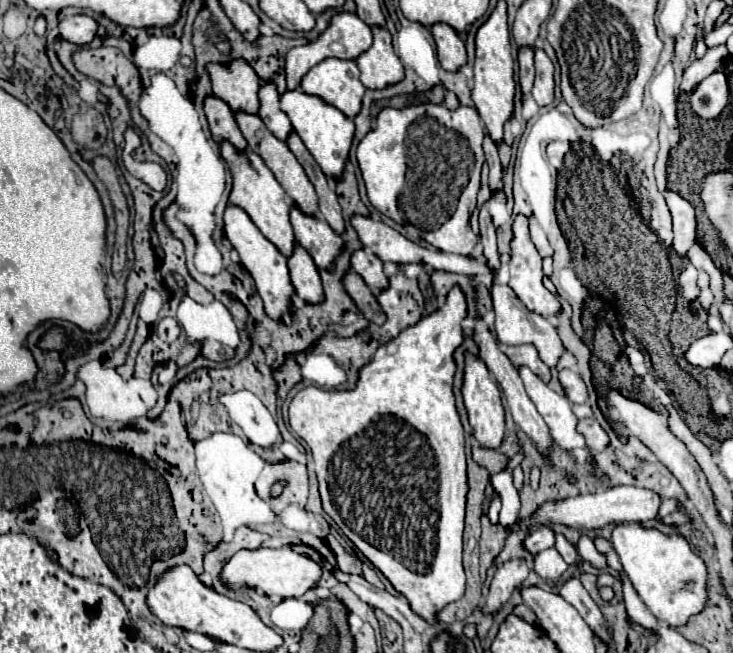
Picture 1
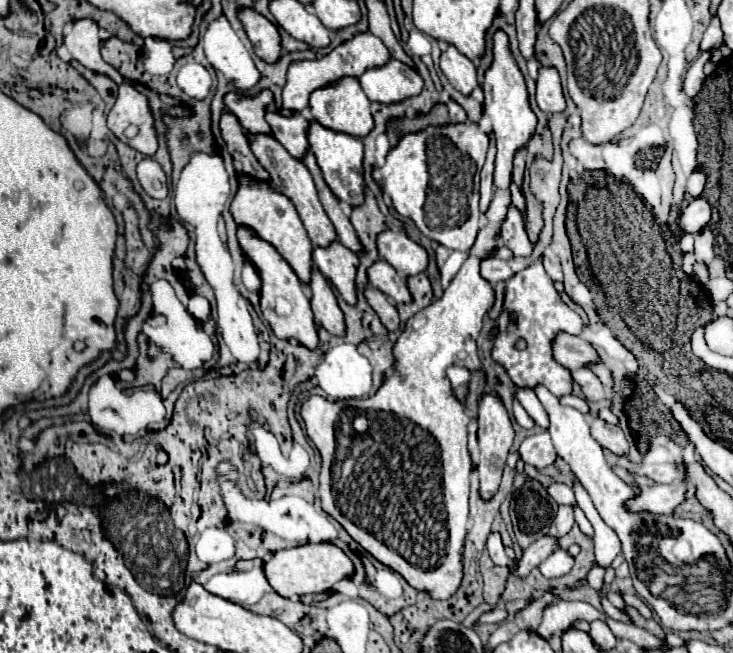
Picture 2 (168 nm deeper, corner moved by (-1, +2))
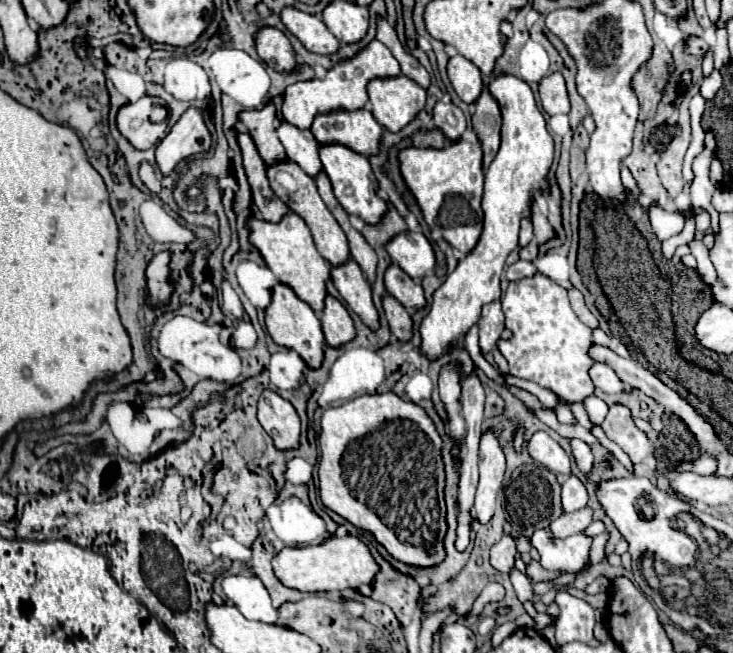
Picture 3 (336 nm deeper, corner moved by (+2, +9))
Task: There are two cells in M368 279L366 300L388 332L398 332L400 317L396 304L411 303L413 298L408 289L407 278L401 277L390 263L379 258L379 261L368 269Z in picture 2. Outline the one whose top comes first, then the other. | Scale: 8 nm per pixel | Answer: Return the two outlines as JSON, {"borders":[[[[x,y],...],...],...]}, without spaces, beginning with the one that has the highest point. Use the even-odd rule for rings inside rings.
{"borders":[[[[379,258],[370,266],[368,279],[369,286],[385,293],[395,304],[411,303],[413,297],[408,289],[407,278],[401,277],[384,259]]],[[[368,286],[365,289],[365,297],[375,313],[380,318],[381,323],[388,329],[388,332],[398,332],[400,329],[400,317],[395,302],[382,291]]]]}

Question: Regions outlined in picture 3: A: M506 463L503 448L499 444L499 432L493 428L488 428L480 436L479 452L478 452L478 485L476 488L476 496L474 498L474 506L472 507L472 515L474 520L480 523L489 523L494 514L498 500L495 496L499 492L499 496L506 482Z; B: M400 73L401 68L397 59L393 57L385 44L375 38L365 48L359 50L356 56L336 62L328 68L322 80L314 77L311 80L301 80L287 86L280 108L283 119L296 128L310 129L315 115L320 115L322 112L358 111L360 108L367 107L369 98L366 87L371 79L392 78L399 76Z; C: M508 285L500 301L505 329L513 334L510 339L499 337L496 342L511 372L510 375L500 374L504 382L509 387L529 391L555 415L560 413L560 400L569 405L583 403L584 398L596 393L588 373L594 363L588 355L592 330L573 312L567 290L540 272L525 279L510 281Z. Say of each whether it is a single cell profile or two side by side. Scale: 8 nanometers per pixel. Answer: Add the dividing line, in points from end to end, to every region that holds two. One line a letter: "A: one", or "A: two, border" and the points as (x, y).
A: one
B: one
C: two, border (511, 374), (547, 387), (560, 399)

